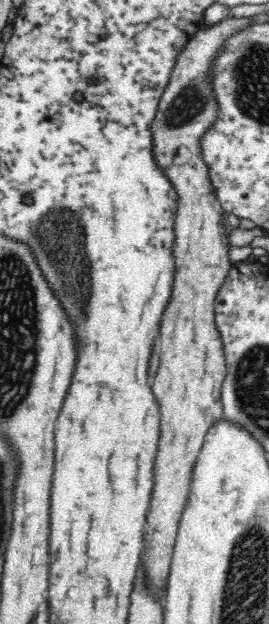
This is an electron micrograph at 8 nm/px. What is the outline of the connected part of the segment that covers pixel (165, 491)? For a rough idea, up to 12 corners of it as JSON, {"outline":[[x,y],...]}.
{"outline":[[227,18],[197,29],[149,125],[176,190],[139,571],[163,604],[193,467],[223,419],[214,299],[233,263],[199,138]]}

